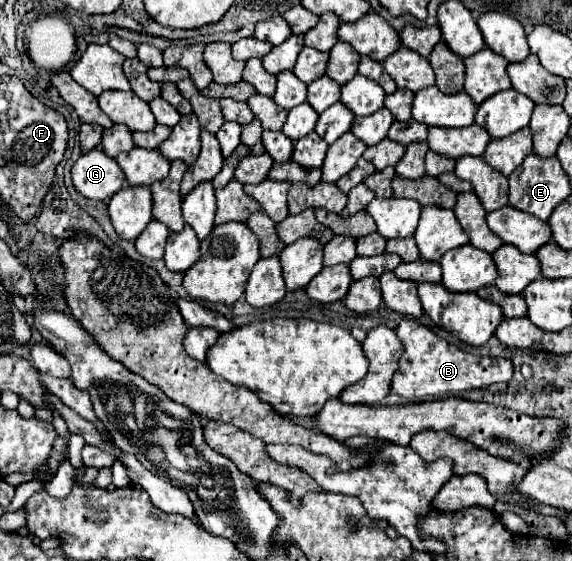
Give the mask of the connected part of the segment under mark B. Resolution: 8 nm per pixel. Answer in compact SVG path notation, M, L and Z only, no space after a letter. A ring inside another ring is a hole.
M401 320L397 328L397 336L405 348L399 370L393 376L393 392L407 402L421 402L429 398L437 398L449 392L485 388L497 382L509 382L513 376L513 364L507 358L489 358L489 356L473 356L469 352L459 350L449 344L427 326L417 320Z

